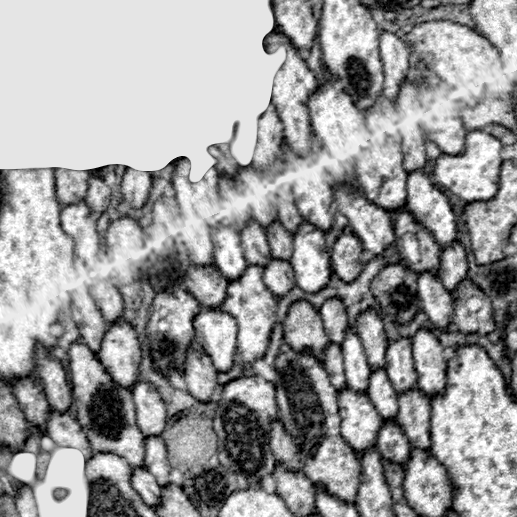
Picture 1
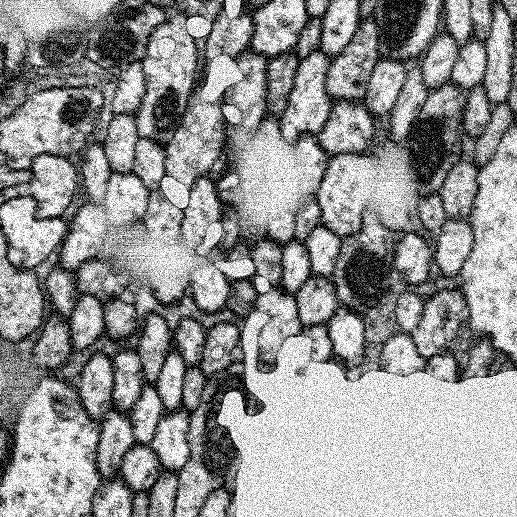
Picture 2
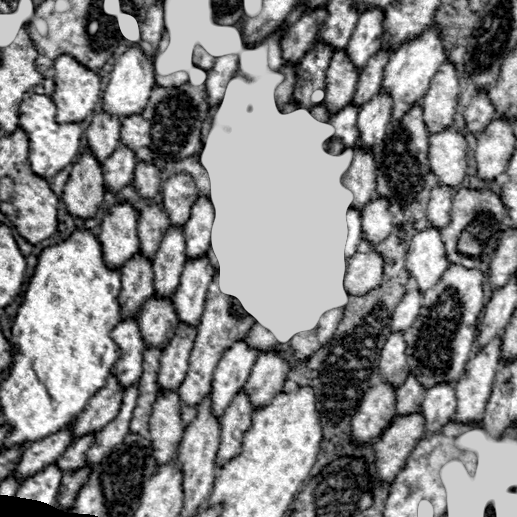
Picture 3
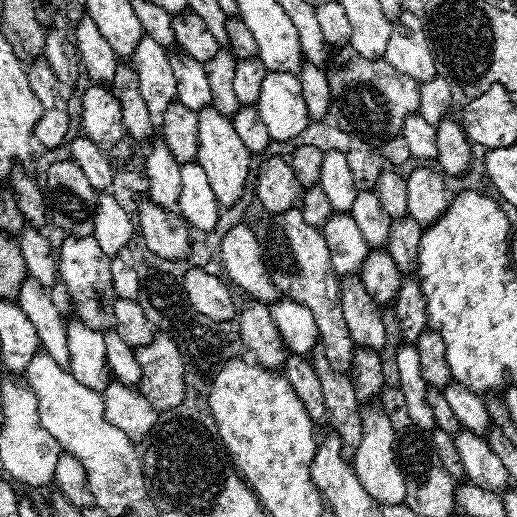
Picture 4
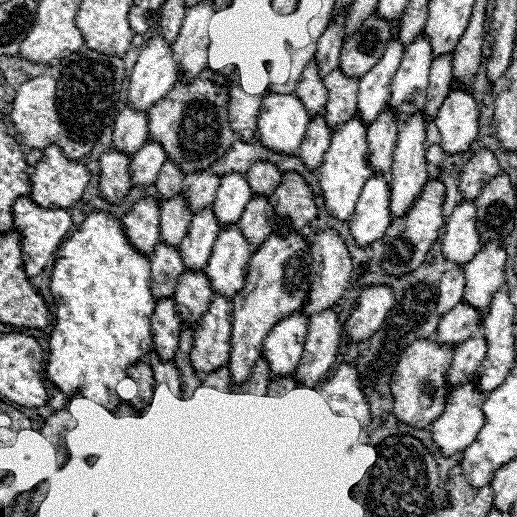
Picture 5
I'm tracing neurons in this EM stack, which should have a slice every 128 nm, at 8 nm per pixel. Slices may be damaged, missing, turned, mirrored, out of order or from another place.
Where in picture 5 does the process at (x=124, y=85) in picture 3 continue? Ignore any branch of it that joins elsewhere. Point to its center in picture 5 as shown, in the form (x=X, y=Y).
(x=155, y=74)

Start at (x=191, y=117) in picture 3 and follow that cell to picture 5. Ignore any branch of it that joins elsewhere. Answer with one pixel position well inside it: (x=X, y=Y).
(x=192, y=124)

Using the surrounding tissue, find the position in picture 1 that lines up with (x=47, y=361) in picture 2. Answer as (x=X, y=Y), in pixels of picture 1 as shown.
(x=470, y=306)

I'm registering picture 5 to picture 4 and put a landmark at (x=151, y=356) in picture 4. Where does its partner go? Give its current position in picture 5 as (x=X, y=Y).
(x=420, y=388)

